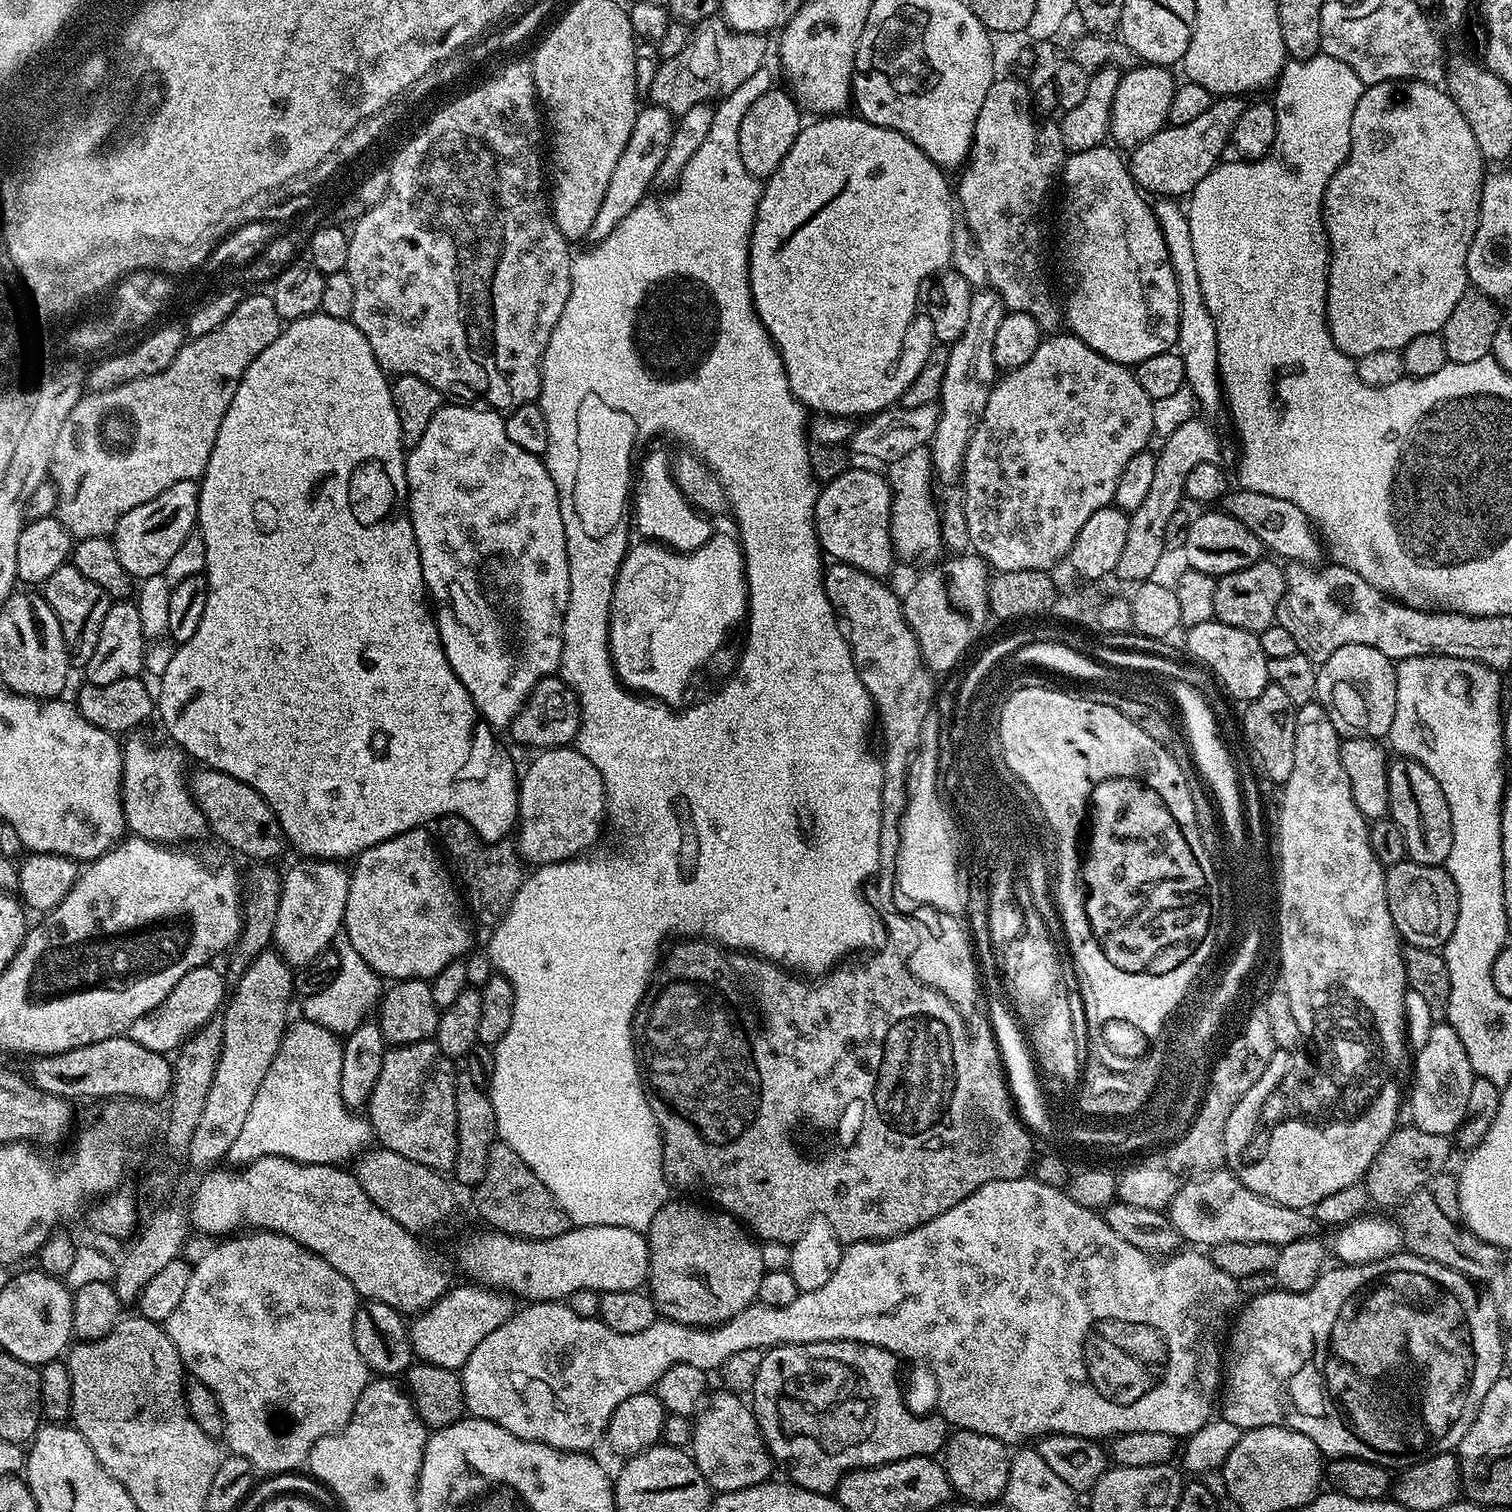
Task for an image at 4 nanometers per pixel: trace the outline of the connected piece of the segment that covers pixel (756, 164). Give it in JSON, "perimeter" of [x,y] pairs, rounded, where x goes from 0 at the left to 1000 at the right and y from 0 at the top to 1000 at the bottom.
{"perimeter":[[[511,58],[497,67],[488,86],[489,104],[494,114],[500,118],[507,119],[522,101],[530,84],[530,72],[519,60]]]}

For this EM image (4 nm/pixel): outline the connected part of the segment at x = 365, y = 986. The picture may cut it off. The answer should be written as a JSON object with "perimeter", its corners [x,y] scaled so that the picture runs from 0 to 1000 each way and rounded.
{"perimeter":[[[226,614],[222,618],[220,628],[224,631],[224,643],[218,653],[199,662],[199,671],[200,674],[209,676],[222,685],[229,685],[244,673],[243,671],[245,667],[248,667],[253,658],[254,652],[252,652],[252,646],[243,637],[240,636],[239,632],[237,631],[228,614]]]}

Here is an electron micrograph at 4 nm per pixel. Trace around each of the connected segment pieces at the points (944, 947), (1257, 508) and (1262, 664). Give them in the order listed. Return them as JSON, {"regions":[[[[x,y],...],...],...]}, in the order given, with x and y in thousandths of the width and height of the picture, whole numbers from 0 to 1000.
{"regions":[[[[605,614],[603,618],[606,625],[599,632],[599,637],[603,644],[611,651],[622,656],[636,671],[640,671],[648,659],[648,648],[646,646],[647,636],[643,632],[643,620],[639,614],[632,614],[632,616],[627,616],[627,619],[624,619],[622,614]]],[[[815,324],[810,329],[808,336],[832,355],[839,366],[845,365],[841,366],[850,368],[852,372],[870,374],[872,371],[870,370],[873,368],[874,355],[868,345],[864,340],[861,340],[861,337],[858,337],[858,335],[856,335],[856,332],[851,332],[840,327]]],[[[802,409],[785,416],[784,420],[786,420],[785,433],[792,440],[798,442],[816,462],[825,464],[832,462],[832,459],[837,456],[837,454],[840,452],[839,435],[835,430],[831,419],[819,417],[819,414],[811,414],[808,410]]]]}

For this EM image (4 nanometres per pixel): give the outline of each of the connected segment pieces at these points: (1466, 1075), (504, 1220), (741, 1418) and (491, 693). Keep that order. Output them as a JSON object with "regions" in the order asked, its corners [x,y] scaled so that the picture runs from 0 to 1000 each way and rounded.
{"regions":[[[[950,676],[946,678],[944,686],[937,698],[937,710],[934,712],[934,726],[931,726],[930,730],[934,732],[933,743],[936,745],[943,747],[943,750],[951,750],[960,752],[963,745],[970,737],[970,728],[972,724],[972,718],[975,710],[972,705],[972,700],[970,697],[970,692],[967,692],[967,687],[957,676]]],[[[333,755],[326,757],[323,764],[323,771],[317,782],[314,784],[315,799],[323,813],[334,815],[336,817],[345,817],[348,820],[369,819],[377,812],[376,804],[369,798],[366,790],[356,782],[356,776],[337,761]]],[[[481,919],[476,920],[474,921],[472,920],[468,924],[465,931],[461,933],[458,942],[458,954],[456,956],[456,962],[458,967],[462,970],[464,978],[467,978],[468,983],[474,988],[491,985],[499,981],[506,981],[510,977],[508,976],[512,974],[511,964],[508,960],[508,958],[505,956],[500,936],[498,935],[497,931],[493,927],[491,929],[489,927],[491,925],[487,921]]],[[[296,266],[290,271],[287,276],[282,281],[282,287],[276,290],[276,295],[269,299],[269,319],[270,319],[270,342],[274,348],[274,356],[276,358],[276,366],[279,372],[280,388],[283,390],[288,400],[287,409],[295,435],[303,446],[306,454],[311,459],[317,476],[320,476],[325,481],[335,482],[343,470],[348,464],[348,462],[353,456],[353,454],[360,447],[364,447],[370,441],[372,435],[372,419],[373,419],[373,407],[377,396],[377,377],[374,366],[374,351],[370,339],[369,324],[366,321],[366,316],[364,316],[362,310],[358,302],[348,300],[337,292],[335,287],[333,275],[330,272],[322,269],[313,269],[310,266]]]]}

